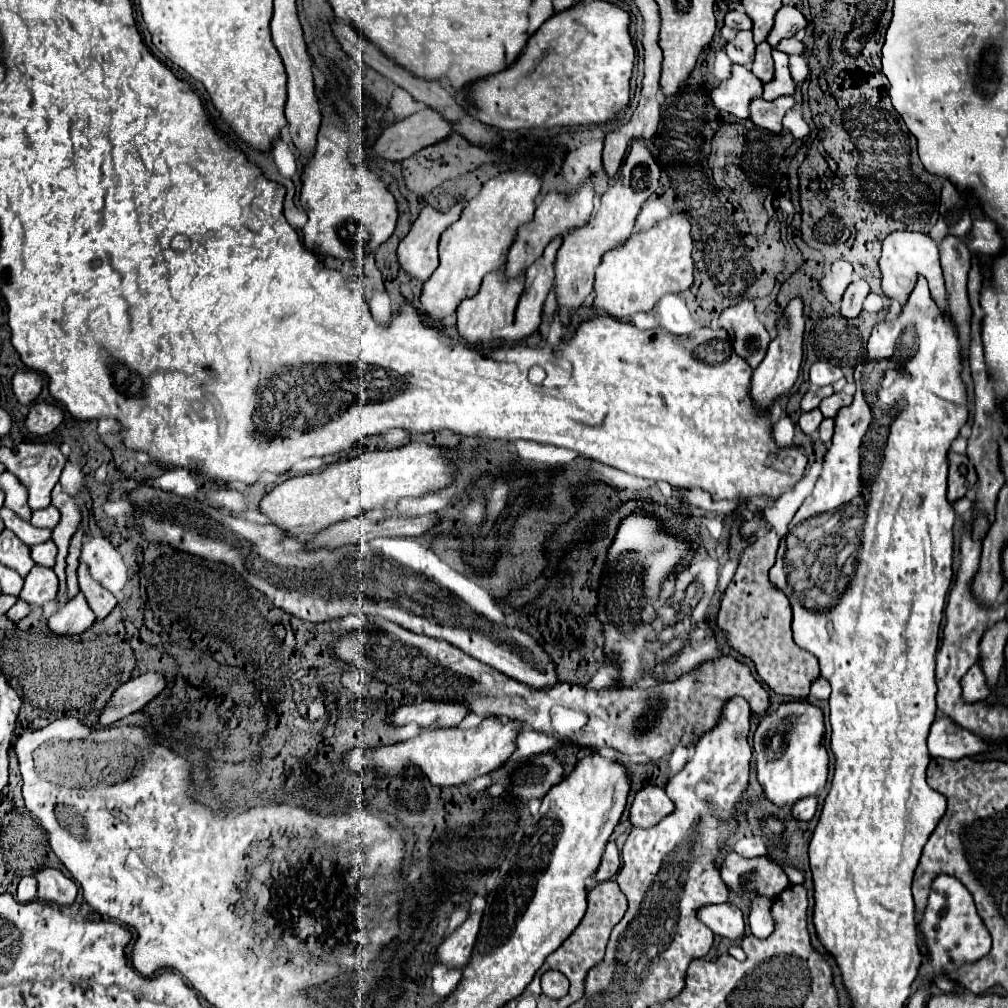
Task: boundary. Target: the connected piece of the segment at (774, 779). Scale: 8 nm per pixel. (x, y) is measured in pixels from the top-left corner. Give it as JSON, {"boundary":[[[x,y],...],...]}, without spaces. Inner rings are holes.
{"boundary":[[[791,700],[779,704],[777,710],[771,710],[763,720],[759,720],[753,732],[753,748],[757,754],[757,780],[765,796],[777,806],[791,806],[797,820],[809,822],[817,812],[819,790],[827,782],[829,774],[829,752],[823,746],[825,722],[819,706],[807,700]],[[783,730],[783,734],[779,734]],[[779,734],[779,740],[771,744],[773,736]]]}

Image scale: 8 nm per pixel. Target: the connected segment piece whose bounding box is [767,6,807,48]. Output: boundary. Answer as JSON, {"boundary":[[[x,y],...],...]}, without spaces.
{"boundary":[[[783,6],[775,16],[775,26],[773,26],[773,32],[769,34],[767,42],[771,44],[771,48],[775,48],[783,38],[793,38],[805,26],[807,26],[807,20],[803,18],[803,14],[797,8]]]}

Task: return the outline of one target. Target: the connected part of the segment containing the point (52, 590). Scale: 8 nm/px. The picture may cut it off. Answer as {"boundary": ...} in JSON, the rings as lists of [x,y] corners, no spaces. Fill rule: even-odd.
{"boundary":[[[33,566],[31,572],[25,578],[25,586],[19,594],[21,600],[29,602],[31,606],[43,606],[47,602],[53,602],[59,592],[59,580],[51,568]]]}

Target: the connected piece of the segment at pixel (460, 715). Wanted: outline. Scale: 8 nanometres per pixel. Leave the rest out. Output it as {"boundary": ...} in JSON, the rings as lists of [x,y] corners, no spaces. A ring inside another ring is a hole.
{"boundary":[[[427,700],[427,702],[417,702],[417,704],[407,704],[397,708],[391,720],[397,726],[417,722],[423,728],[451,728],[451,726],[457,726],[467,714],[469,710],[461,704]]]}

